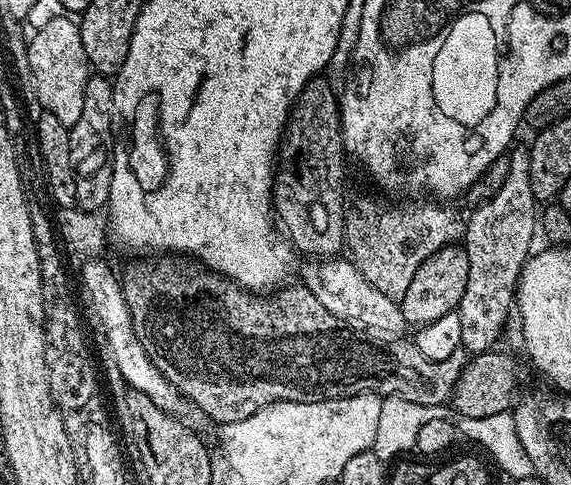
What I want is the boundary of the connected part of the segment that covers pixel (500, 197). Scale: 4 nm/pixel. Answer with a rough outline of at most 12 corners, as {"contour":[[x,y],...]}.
{"contour":[[529,148],[464,225],[462,349],[493,350],[536,237]]}

